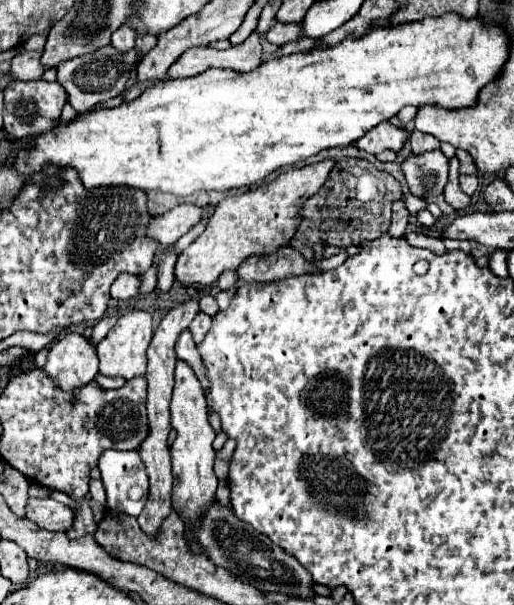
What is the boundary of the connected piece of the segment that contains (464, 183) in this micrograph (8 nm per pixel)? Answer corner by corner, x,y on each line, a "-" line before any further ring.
478,173
472,175
460,175
459,176
460,187
466,195
472,195
479,187

